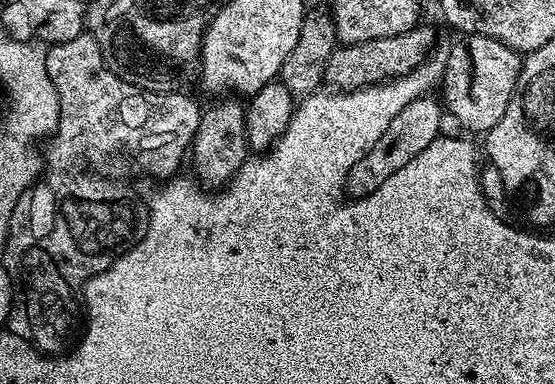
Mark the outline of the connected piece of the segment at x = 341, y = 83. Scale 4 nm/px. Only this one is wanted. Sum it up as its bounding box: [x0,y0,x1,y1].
[324,27,436,91]

